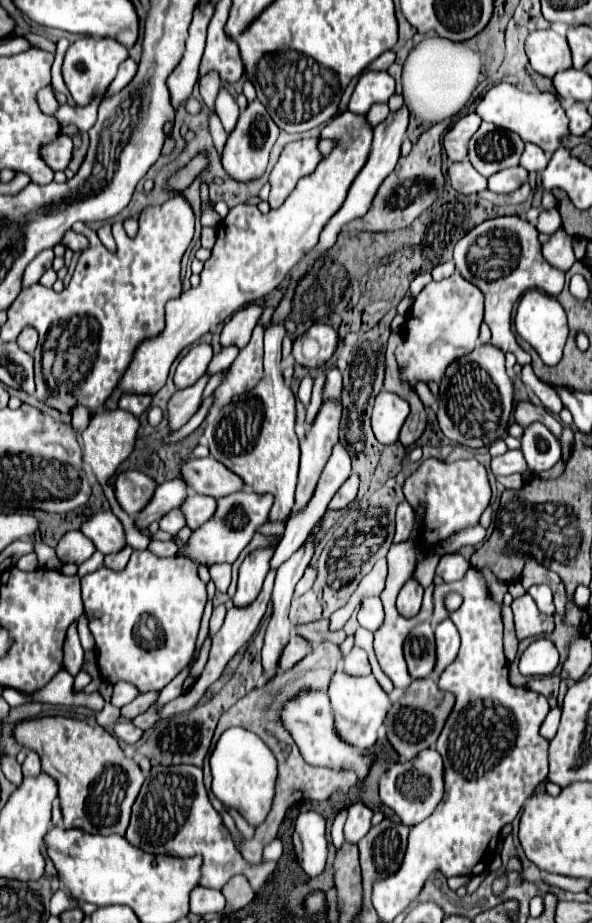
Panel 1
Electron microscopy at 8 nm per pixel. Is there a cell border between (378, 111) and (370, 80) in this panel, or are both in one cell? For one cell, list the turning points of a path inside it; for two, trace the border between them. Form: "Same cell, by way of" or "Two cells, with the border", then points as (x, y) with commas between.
Two cells, with the border (366, 115), (373, 104), (376, 104), (377, 102), (387, 103)

